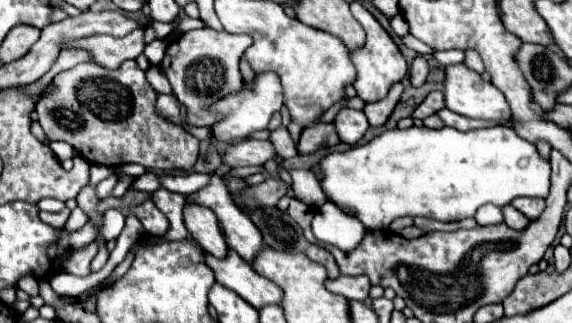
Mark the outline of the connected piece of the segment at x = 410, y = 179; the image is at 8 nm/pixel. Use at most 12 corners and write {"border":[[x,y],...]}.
{"border":[[511,127],[383,131],[317,165],[367,229],[547,197]]}

